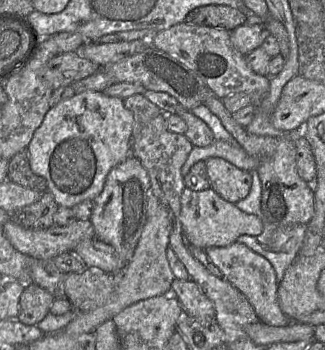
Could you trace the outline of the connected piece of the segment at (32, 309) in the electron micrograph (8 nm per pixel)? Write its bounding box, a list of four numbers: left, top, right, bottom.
[17,283,55,325]

